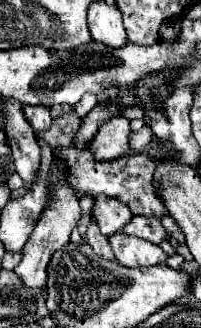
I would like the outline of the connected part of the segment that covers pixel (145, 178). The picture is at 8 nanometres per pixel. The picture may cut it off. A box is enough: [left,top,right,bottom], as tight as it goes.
[58,147,168,217]

